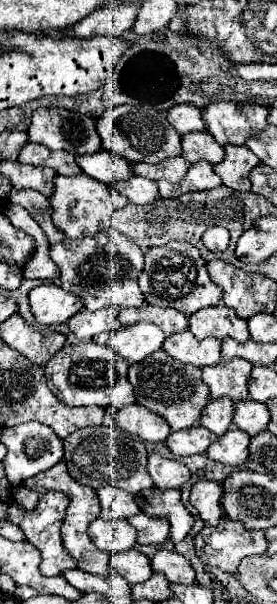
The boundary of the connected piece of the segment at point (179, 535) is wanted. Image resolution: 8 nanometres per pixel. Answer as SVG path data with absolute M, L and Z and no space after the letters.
M147 488L139 492L137 504L141 506L141 512L149 516L167 518L171 522L171 540L179 542L187 536L187 532L193 526L193 516L181 502L179 490L161 490L161 488Z

